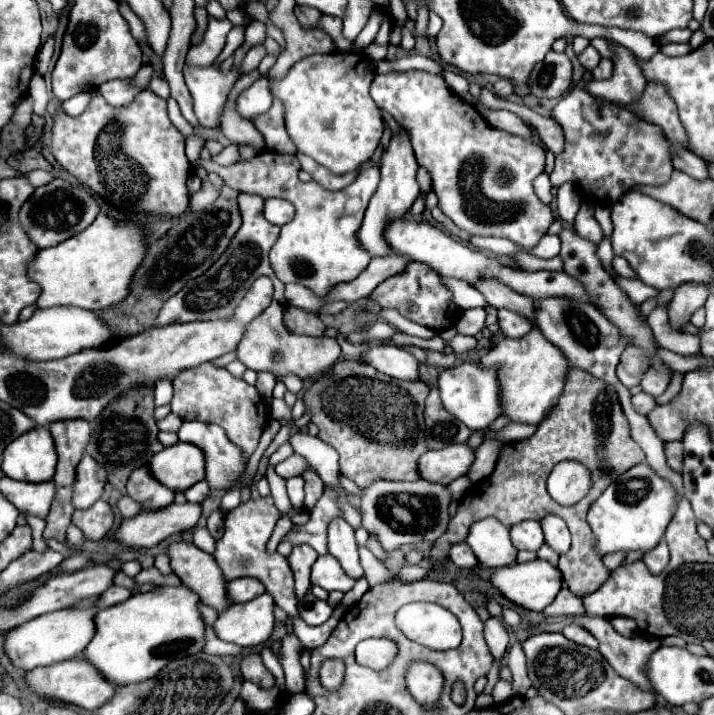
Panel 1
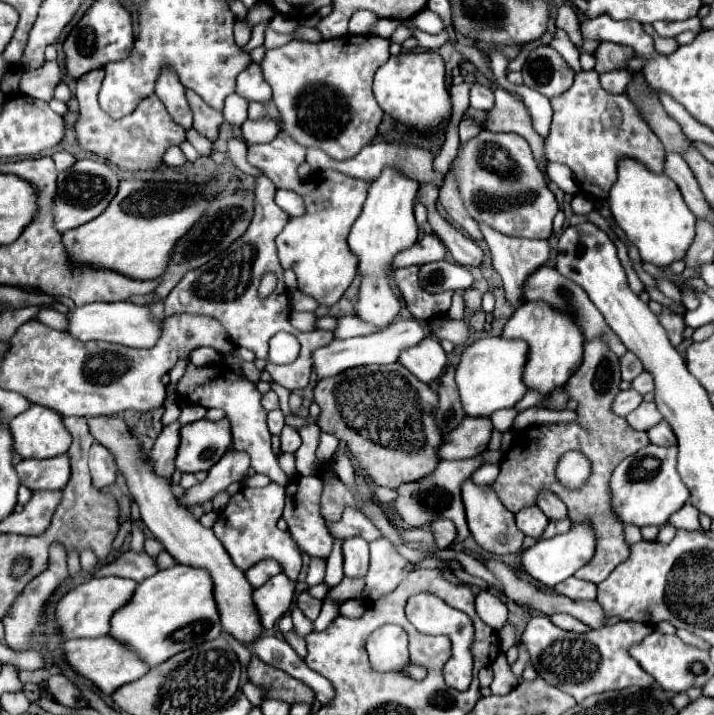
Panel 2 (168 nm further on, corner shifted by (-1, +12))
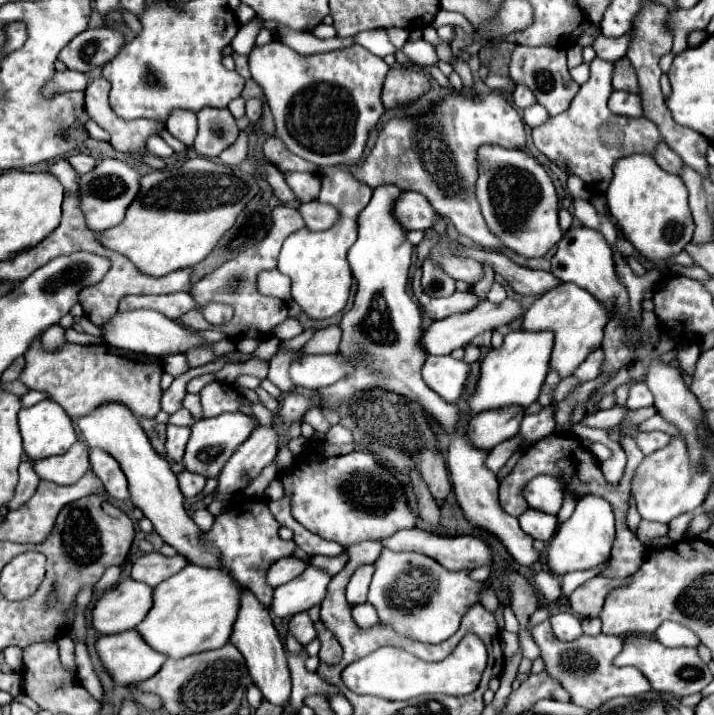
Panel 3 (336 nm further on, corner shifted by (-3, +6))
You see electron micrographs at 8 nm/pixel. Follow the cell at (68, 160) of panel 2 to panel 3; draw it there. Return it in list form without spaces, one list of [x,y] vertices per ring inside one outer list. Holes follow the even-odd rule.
[[[74,154],[68,160],[74,166],[74,170],[78,170],[78,174],[86,174],[88,170],[92,170],[98,164],[98,160],[94,156],[88,156],[88,154]]]

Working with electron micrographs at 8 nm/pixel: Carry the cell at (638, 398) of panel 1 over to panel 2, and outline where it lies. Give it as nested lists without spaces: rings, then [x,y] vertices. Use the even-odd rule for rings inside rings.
[[[634,388],[624,390],[624,392],[620,392],[620,396],[614,400],[614,412],[620,414],[620,416],[626,416],[626,414],[630,414],[634,408],[638,408],[638,406],[642,404],[642,400],[644,400],[644,396],[642,396],[640,392],[636,392]]]

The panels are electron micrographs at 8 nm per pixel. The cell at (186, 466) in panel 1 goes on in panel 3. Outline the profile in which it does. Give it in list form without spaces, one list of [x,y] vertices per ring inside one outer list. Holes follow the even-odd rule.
[[[224,412],[220,416],[208,418],[208,420],[196,420],[192,426],[192,436],[186,446],[184,454],[184,466],[190,472],[202,474],[202,472],[220,472],[228,458],[238,450],[242,442],[248,440],[252,430],[258,426],[256,418],[244,412]]]

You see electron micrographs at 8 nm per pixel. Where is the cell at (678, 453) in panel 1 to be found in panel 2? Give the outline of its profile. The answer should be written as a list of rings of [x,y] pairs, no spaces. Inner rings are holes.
[[[662,420],[658,426],[650,428],[648,430],[648,436],[650,436],[650,442],[652,444],[658,444],[658,446],[676,446],[678,444],[676,434],[670,428],[670,424],[666,424],[666,420]]]

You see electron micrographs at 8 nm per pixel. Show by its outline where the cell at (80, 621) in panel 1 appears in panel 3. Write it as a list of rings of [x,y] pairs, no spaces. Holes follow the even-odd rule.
[[[124,580],[100,594],[92,610],[92,626],[100,634],[136,628],[152,608],[152,588],[144,582]]]

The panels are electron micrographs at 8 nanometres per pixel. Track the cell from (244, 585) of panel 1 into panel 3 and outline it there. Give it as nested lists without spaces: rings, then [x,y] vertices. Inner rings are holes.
[[[286,556],[280,558],[270,570],[268,570],[268,584],[272,584],[274,588],[280,584],[286,584],[290,580],[294,580],[298,574],[302,574],[310,564],[298,556]]]

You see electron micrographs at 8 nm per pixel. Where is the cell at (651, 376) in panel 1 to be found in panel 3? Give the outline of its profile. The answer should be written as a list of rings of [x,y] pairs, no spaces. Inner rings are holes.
[[[634,382],[630,386],[630,394],[628,394],[628,400],[626,400],[626,408],[630,410],[636,410],[636,408],[646,408],[646,406],[652,406],[652,392],[648,390],[648,386],[644,382]]]

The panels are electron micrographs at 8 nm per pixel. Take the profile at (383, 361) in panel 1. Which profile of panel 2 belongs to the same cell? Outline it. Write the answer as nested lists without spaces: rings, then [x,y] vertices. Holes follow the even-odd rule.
[[[426,338],[412,348],[404,348],[398,356],[398,362],[418,376],[418,380],[432,384],[444,372],[448,358],[436,338]]]

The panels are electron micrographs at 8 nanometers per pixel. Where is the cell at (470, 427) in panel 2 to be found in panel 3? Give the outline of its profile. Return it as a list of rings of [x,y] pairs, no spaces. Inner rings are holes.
[[[506,406],[478,412],[472,416],[468,424],[468,436],[472,438],[474,446],[492,450],[496,444],[518,434],[524,414],[526,408],[520,406]]]

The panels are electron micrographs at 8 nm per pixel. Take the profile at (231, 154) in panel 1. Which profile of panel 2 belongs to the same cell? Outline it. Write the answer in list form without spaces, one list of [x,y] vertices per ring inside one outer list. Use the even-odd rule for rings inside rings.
[[[194,128],[188,130],[188,142],[202,154],[202,156],[210,156],[214,150],[214,144],[210,140],[206,140],[204,136],[200,136],[198,132],[194,132]]]

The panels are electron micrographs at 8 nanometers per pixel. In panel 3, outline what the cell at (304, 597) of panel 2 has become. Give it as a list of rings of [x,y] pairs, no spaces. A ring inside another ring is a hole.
[[[300,612],[296,614],[290,624],[288,624],[288,632],[302,644],[302,646],[308,646],[314,638],[316,638],[316,630],[314,630],[314,624],[308,616],[308,612]]]

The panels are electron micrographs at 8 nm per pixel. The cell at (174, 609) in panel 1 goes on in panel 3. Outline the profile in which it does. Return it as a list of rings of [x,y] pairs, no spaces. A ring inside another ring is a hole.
[[[188,564],[154,588],[154,606],[136,630],[140,630],[140,636],[152,648],[168,654],[170,658],[186,658],[190,654],[216,650],[224,646],[232,634],[242,590],[246,588],[222,568]]]

